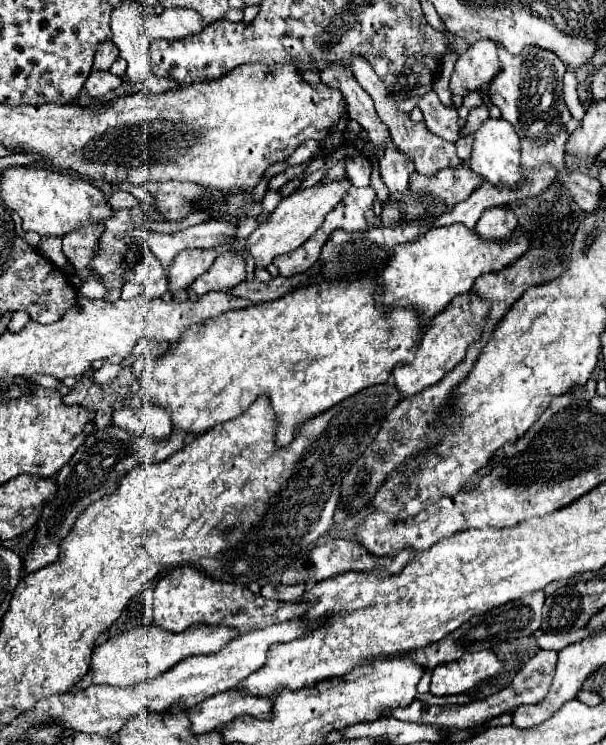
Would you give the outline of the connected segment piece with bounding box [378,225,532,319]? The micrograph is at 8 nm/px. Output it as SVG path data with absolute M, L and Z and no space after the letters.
M464 225L432 227L412 243L396 247L390 265L378 277L384 287L380 303L392 307L414 305L422 319L432 319L438 315L456 295L470 293L476 277L484 273L496 273L504 265L510 265L530 249L530 235L522 227L516 227L512 239L492 241L480 239L480 235Z

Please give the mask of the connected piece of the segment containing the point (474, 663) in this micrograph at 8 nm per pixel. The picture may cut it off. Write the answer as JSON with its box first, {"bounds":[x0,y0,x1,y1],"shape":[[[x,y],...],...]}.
{"bounds":[430,651,504,695],"shape":[[[492,651],[468,653],[456,661],[442,663],[432,671],[430,693],[458,695],[472,691],[478,683],[498,675],[504,669],[502,661]]]}

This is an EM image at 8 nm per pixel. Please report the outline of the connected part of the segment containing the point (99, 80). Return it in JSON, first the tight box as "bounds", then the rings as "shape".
{"bounds":[84,71,120,97],"shape":[[[90,71],[86,83],[84,83],[84,89],[90,97],[100,97],[100,95],[106,95],[108,91],[116,89],[120,85],[120,77],[108,73],[108,71]]]}

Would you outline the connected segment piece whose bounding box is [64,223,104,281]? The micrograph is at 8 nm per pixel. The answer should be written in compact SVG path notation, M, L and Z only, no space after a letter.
M92 223L86 227L80 227L68 235L64 235L64 255L68 257L68 261L74 265L76 273L82 279L94 277L96 281L100 281L100 277L96 277L92 271L88 271L88 263L92 261L92 257L96 255L96 247L98 247L98 239L104 233L104 225L100 223Z

